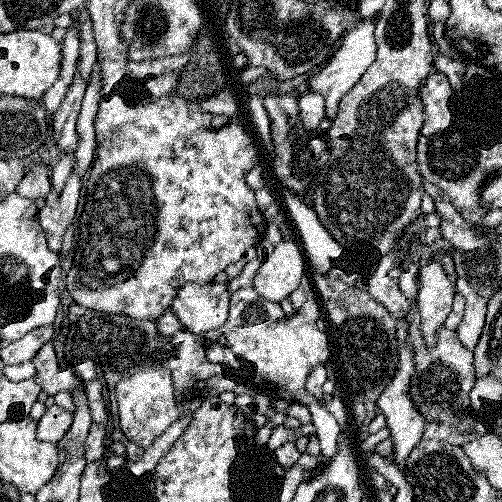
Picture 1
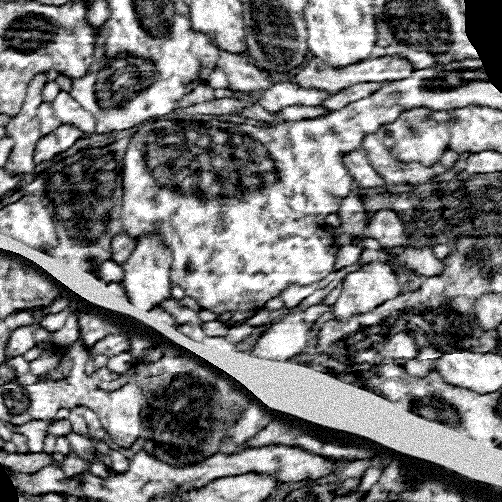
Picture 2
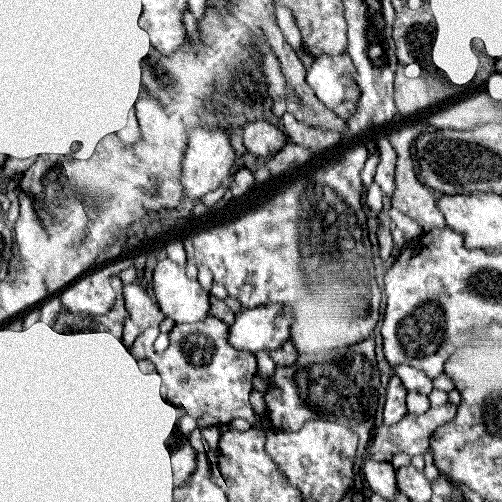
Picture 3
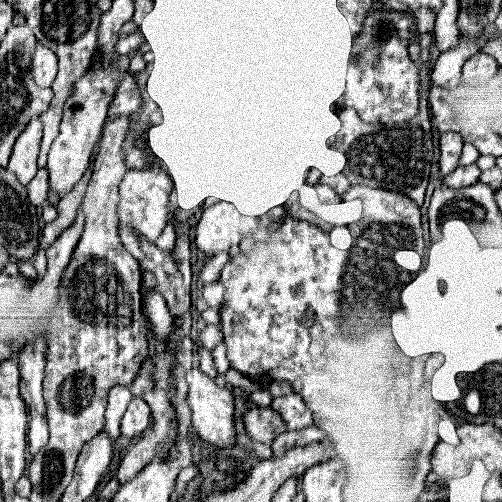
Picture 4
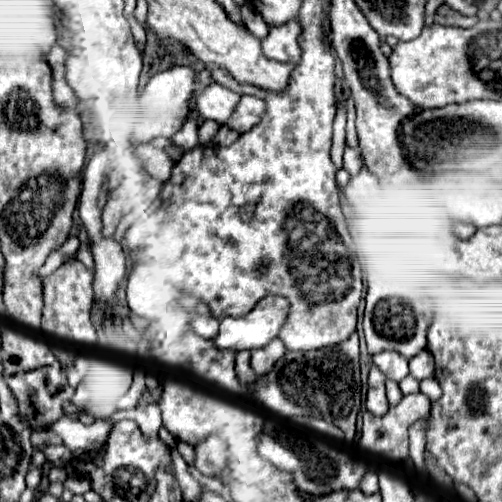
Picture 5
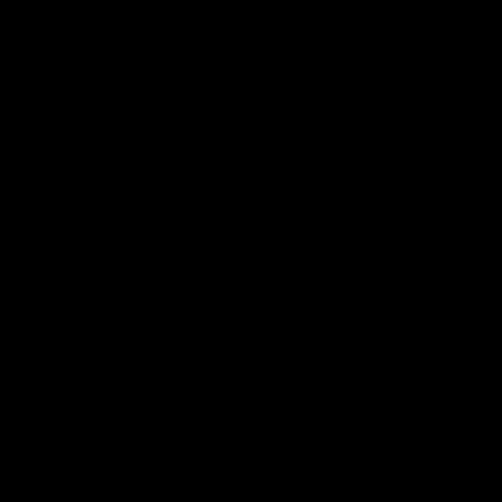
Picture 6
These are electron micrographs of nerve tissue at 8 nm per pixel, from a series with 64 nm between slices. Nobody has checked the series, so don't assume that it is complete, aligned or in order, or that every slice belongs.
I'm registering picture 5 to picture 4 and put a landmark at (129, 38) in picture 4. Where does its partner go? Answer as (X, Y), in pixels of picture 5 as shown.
(65, 428)

